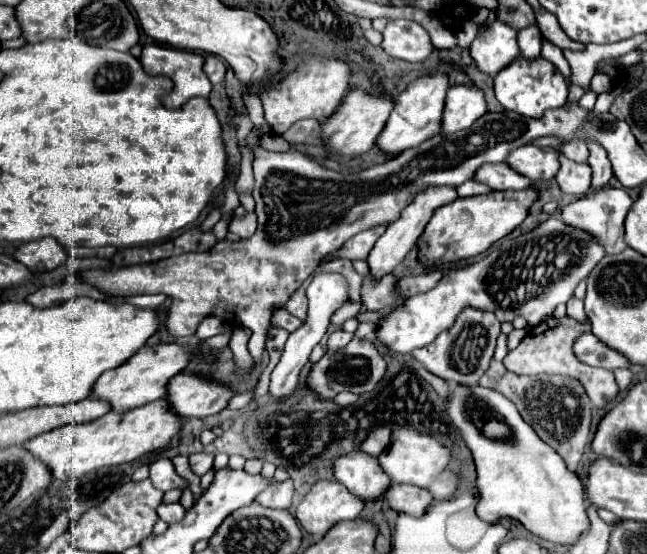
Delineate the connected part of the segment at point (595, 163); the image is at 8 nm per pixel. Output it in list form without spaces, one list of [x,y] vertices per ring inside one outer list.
[[[587,142],[587,148],[589,148],[589,160],[587,164],[591,166],[593,170],[593,188],[601,188],[603,184],[607,184],[613,176],[613,170],[611,170],[611,162],[607,158],[607,152],[603,152],[601,144],[597,142]]]

